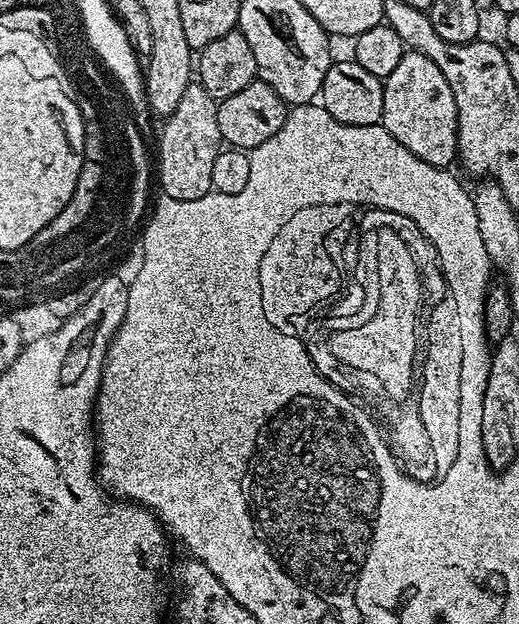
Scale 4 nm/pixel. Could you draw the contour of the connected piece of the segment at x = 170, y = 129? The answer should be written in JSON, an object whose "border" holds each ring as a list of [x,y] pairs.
{"border":[[[193,81],[179,98],[174,113],[170,113],[163,120],[158,186],[167,198],[194,201],[212,190],[210,172],[214,169],[214,157],[218,157],[222,149],[217,106],[217,100],[212,99],[206,89],[202,89],[200,82]]]}

